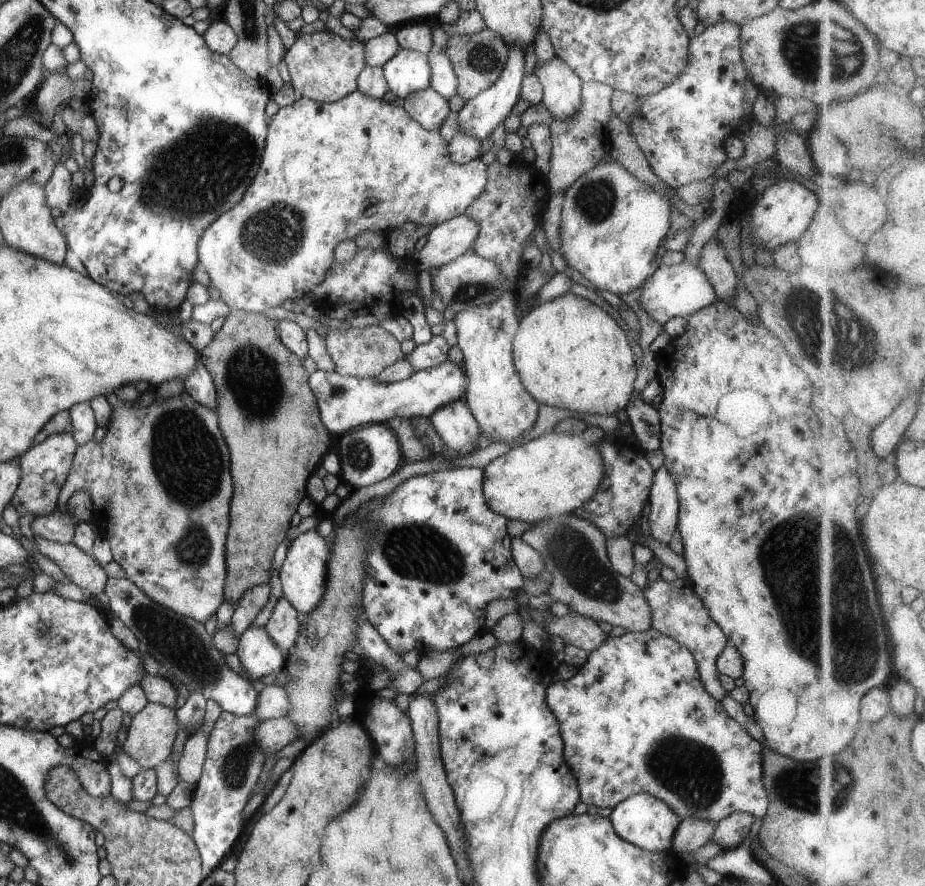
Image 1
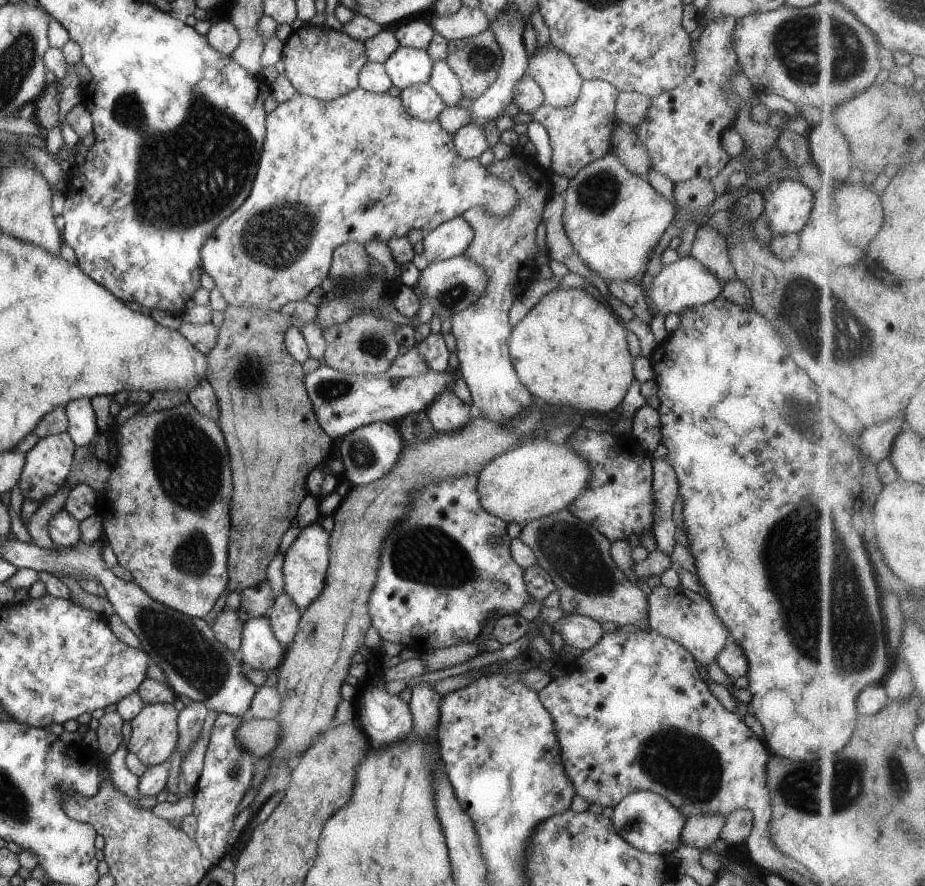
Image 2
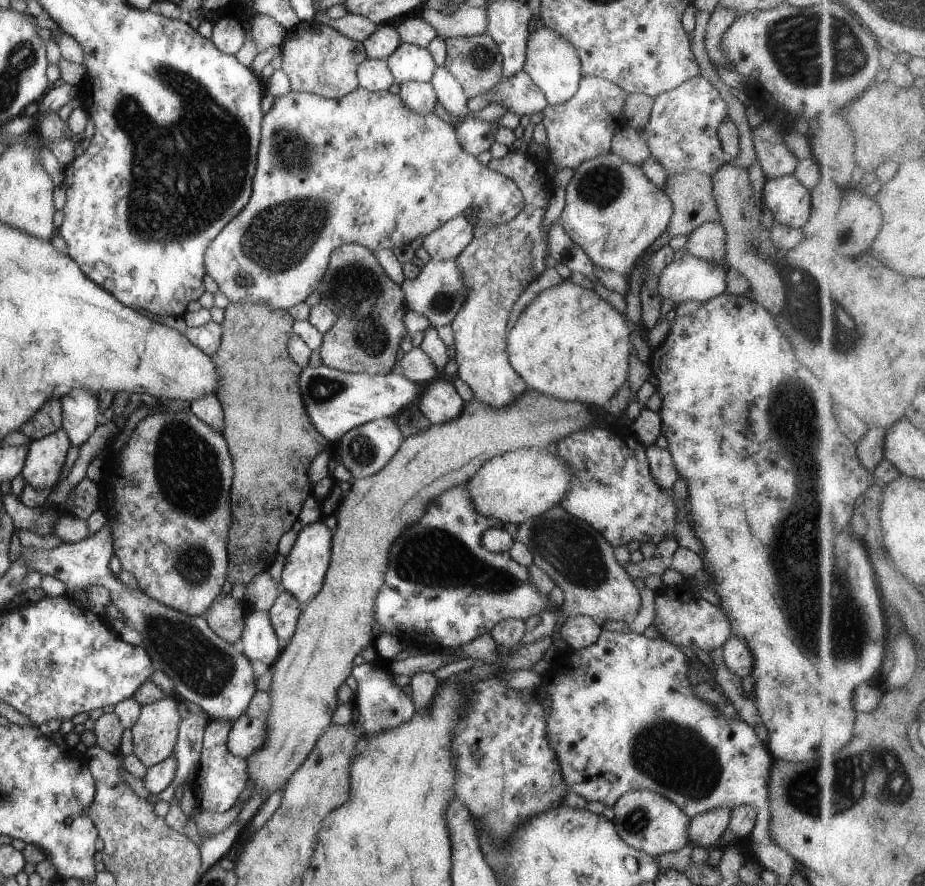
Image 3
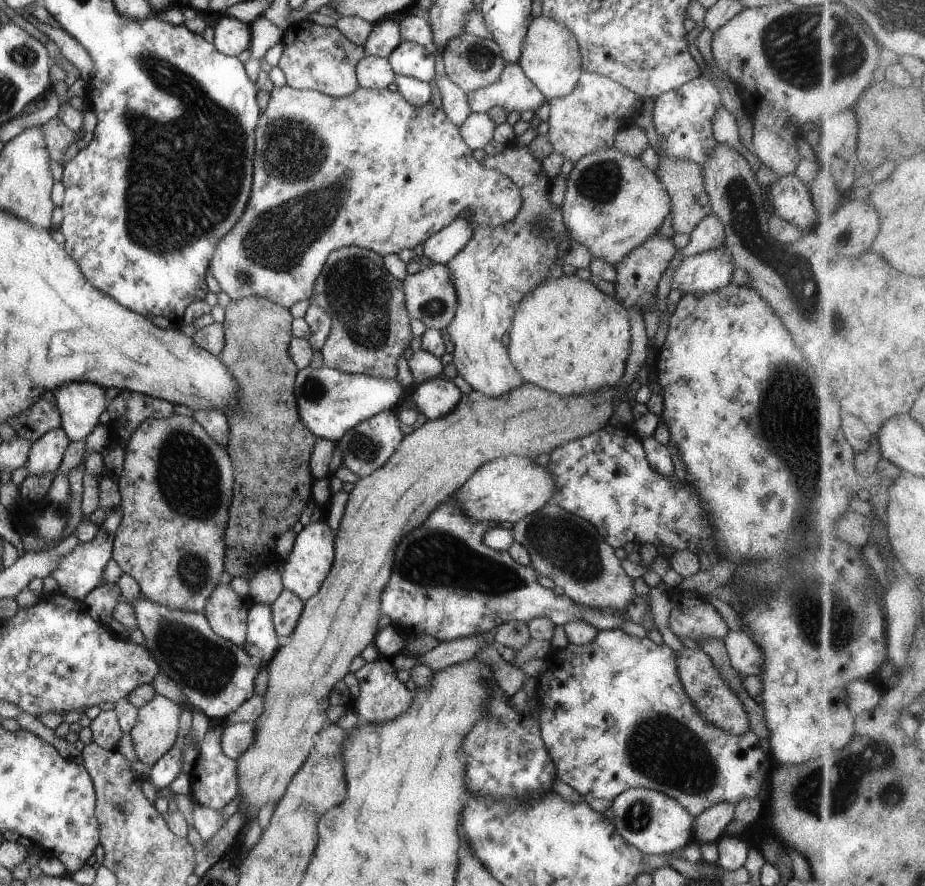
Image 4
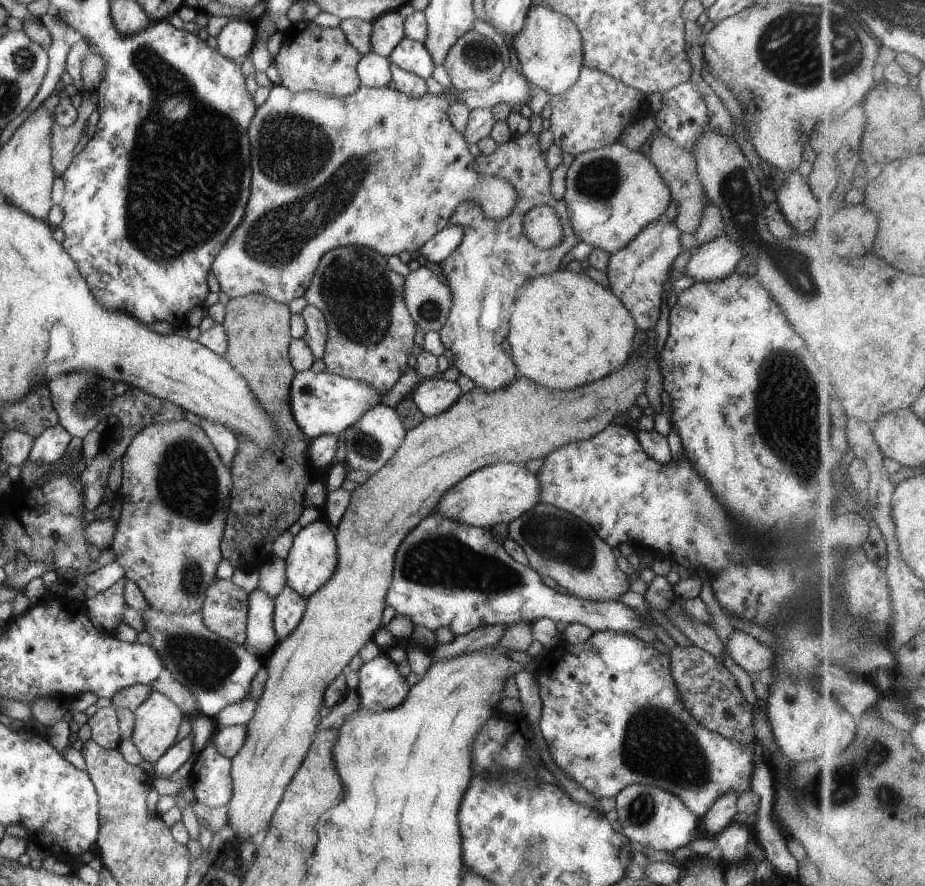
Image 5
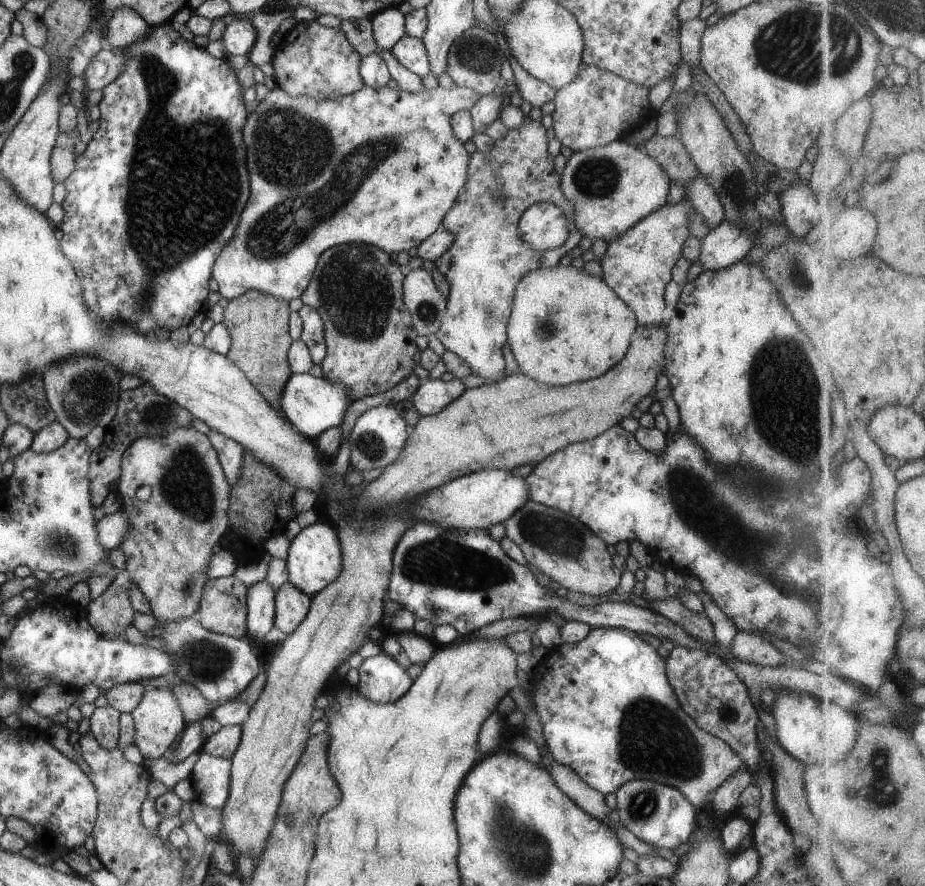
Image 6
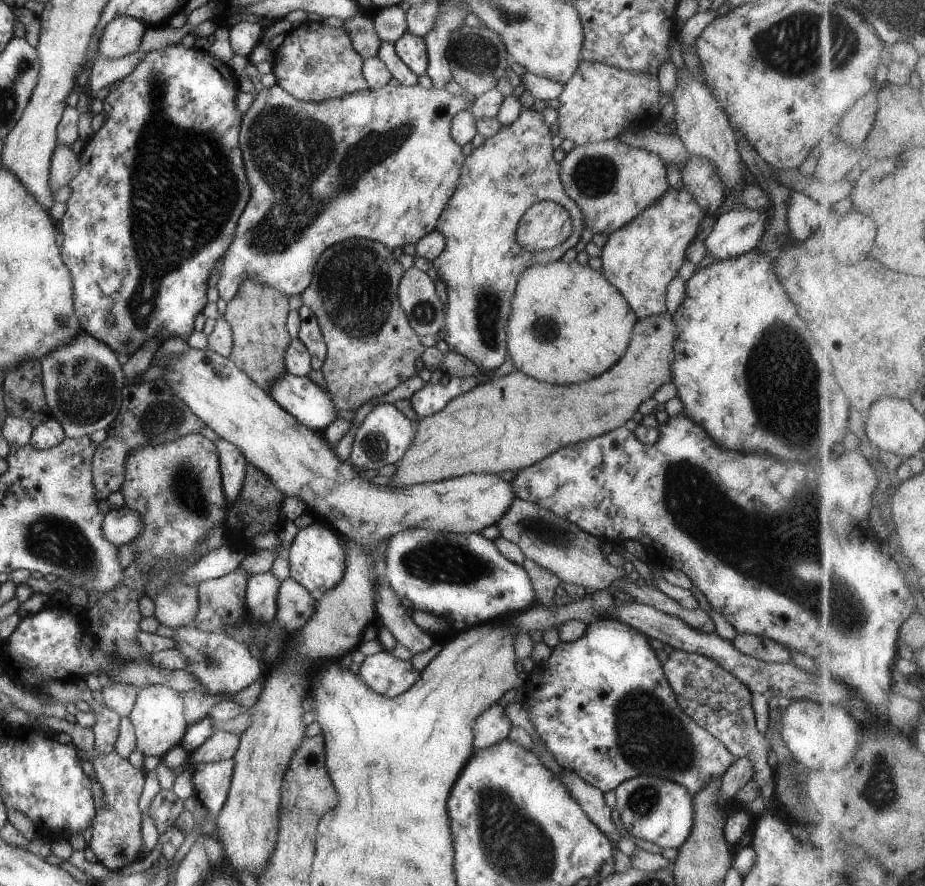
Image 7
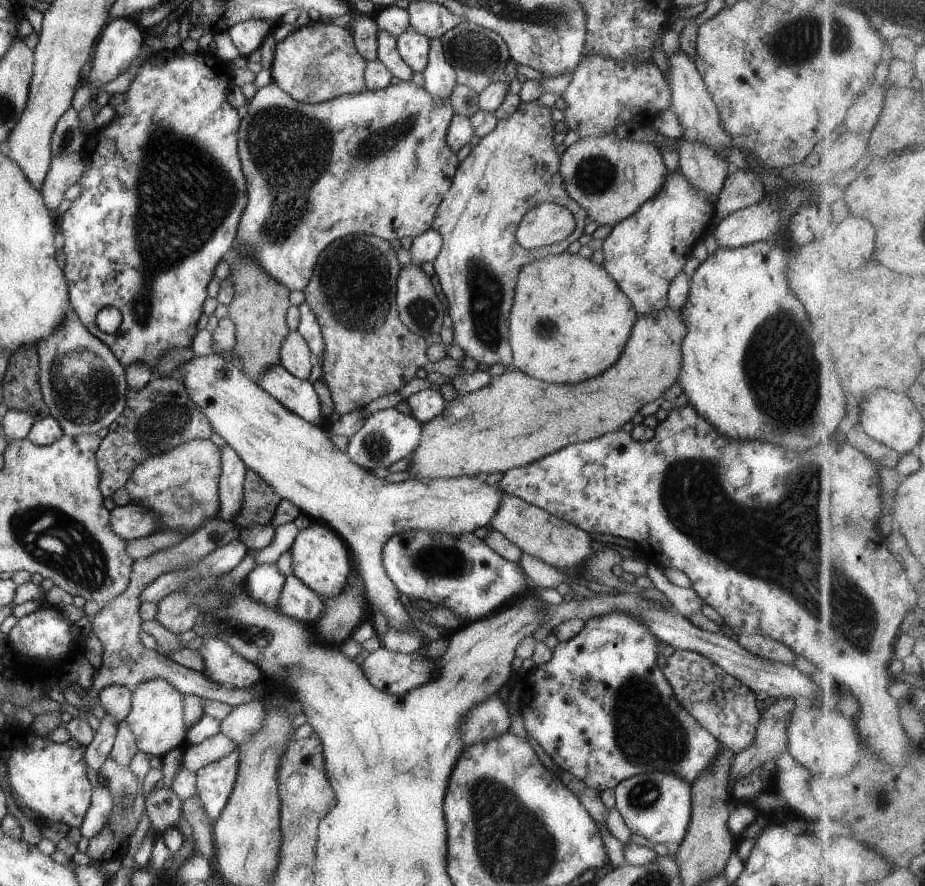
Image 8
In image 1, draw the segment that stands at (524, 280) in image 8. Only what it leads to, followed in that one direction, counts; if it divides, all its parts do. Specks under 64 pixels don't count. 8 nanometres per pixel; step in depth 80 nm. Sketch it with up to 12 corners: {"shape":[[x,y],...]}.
{"shape":[[571,291],[520,318],[539,403],[612,416],[636,391],[626,333]]}

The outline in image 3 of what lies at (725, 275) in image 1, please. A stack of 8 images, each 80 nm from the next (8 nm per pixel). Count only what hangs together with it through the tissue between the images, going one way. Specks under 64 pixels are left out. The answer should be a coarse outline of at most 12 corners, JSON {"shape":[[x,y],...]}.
{"shape":[[706,221],[689,234],[685,250],[726,265],[725,228]]}

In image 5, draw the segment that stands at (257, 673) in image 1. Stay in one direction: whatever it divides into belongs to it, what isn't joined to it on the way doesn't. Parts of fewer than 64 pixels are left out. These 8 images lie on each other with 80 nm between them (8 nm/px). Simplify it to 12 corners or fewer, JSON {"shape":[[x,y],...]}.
{"shape":[[265,590],[248,594],[246,646],[265,660],[279,642]]}

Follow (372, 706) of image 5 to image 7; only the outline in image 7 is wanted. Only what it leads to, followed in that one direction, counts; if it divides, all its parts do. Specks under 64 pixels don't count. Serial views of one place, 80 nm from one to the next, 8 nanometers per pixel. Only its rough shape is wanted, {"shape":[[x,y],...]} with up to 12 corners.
{"shape":[[390,650],[369,655],[360,678],[395,697],[420,678],[412,662]]}

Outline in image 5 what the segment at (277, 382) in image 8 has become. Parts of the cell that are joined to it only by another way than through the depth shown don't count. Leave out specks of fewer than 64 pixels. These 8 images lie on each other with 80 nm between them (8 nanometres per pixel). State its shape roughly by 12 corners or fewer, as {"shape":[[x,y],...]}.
{"shape":[[297,372],[289,392],[311,440],[345,431],[373,406],[373,386]]}

